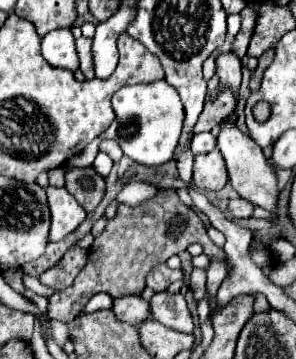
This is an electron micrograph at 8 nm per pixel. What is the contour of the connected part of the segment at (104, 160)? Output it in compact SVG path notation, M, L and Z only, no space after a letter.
M98 152L98 156L96 156L96 160L94 160L94 164L92 164L96 170L98 170L98 174L100 176L108 176L110 174L110 168L112 168L112 160L110 160L110 156L106 154L106 152Z

